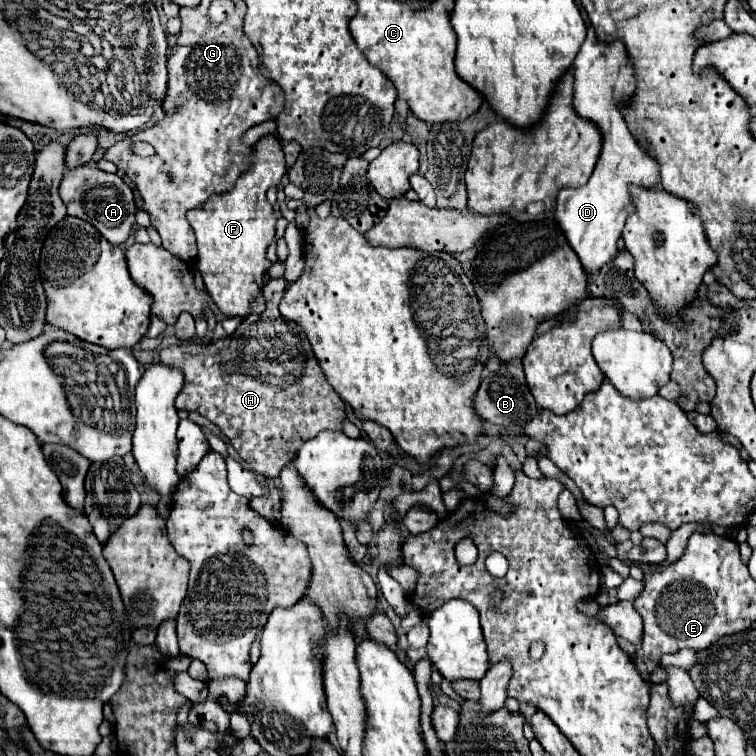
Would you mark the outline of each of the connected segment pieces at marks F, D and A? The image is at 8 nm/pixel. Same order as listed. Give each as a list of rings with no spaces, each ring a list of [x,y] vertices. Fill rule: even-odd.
[[[266,135],[252,147],[250,165],[242,171],[230,191],[212,195],[204,207],[188,211],[188,221],[198,243],[198,271],[206,291],[224,315],[246,317],[252,301],[262,295],[262,283],[272,267],[266,259],[266,249],[276,233],[276,215],[266,199],[266,191],[268,187],[278,185],[284,173],[286,163],[282,143],[276,135]]]
[[[590,27],[574,61],[574,111],[598,127],[602,135],[602,151],[588,183],[576,189],[562,189],[556,205],[556,221],[588,275],[594,275],[618,253],[616,241],[622,235],[628,215],[634,211],[628,187],[638,185],[654,189],[660,181],[658,161],[636,141],[622,115],[622,107],[630,103],[634,91],[636,77],[624,43],[600,43]]]
[[[88,165],[80,167],[78,171],[68,171],[60,183],[60,197],[68,207],[68,215],[80,217],[94,225],[112,245],[122,245],[136,225],[136,205],[132,189],[118,175],[110,175]],[[92,191],[94,195],[88,195]]]

